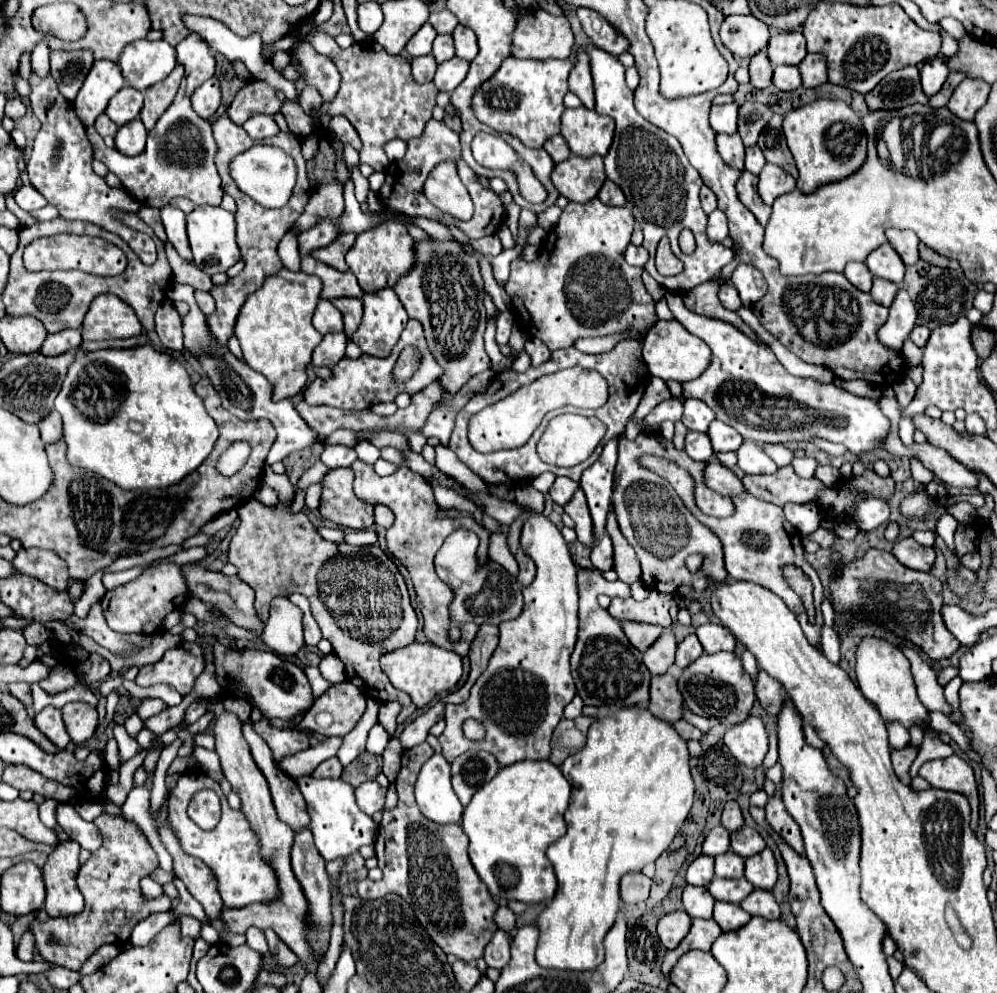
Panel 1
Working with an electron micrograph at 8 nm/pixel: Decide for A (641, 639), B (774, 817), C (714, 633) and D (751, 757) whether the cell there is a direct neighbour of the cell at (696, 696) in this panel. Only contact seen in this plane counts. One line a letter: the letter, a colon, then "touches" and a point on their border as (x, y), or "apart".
A: apart
B: apart
C: touches (718, 651)
D: touches (737, 723)

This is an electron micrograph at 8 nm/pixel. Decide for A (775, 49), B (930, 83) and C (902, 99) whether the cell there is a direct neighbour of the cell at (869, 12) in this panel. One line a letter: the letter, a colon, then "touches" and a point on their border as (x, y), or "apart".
A: touches (805, 40)
B: touches (927, 59)
C: touches (888, 74)

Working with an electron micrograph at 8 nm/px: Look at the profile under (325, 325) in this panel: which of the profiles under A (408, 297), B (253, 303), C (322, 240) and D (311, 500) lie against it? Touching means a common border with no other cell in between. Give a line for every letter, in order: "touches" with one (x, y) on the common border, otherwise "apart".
A: apart
B: touches (312, 318)
C: apart
D: apart

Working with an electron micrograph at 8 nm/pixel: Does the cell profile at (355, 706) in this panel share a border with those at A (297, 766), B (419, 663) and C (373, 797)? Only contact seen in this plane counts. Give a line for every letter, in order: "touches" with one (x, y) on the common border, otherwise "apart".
A: touches (333, 736)
B: apart
C: apart

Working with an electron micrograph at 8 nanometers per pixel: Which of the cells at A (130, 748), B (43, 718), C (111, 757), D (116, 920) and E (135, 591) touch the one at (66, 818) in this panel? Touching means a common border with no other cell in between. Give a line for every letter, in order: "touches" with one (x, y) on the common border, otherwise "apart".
A: apart
B: apart
C: apart
D: touches (100, 835)
E: apart

